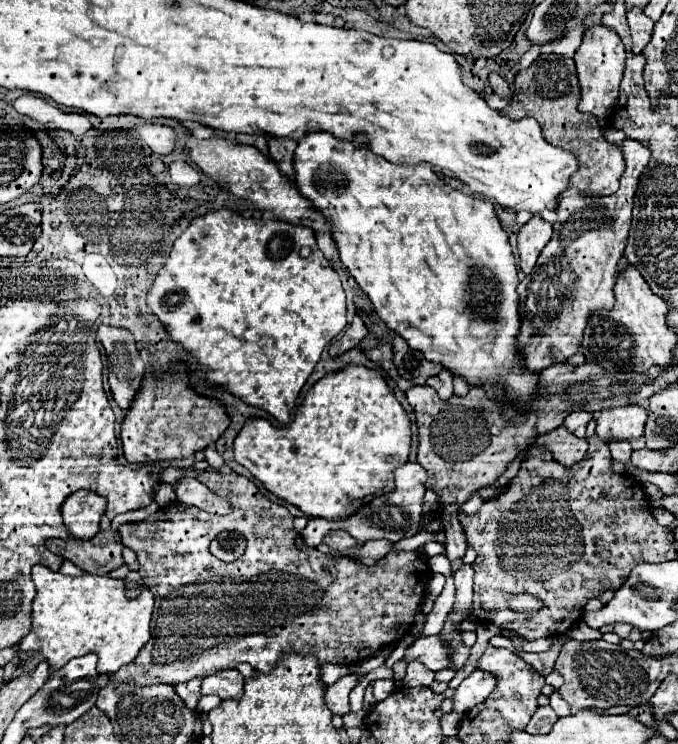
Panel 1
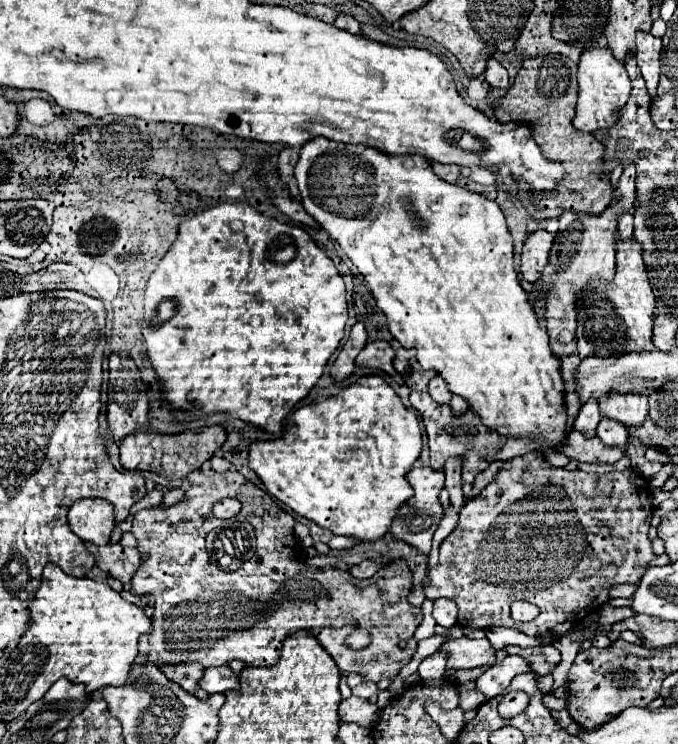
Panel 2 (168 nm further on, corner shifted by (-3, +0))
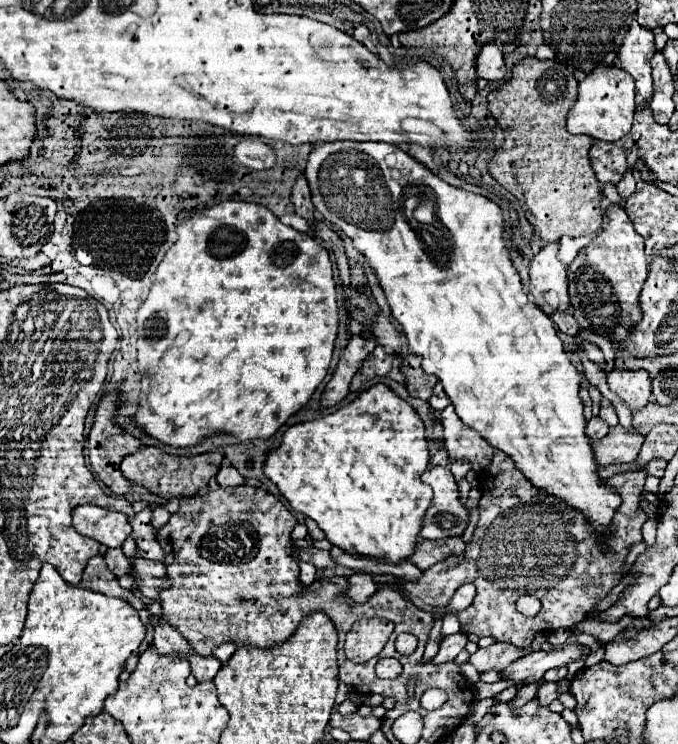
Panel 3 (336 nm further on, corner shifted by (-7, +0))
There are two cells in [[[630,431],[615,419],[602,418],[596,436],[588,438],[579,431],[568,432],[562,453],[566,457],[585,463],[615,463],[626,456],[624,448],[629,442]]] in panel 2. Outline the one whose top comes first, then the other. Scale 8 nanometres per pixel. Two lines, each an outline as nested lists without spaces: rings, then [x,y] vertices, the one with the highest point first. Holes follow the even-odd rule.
[[[602,418],[596,429],[596,436],[600,437],[607,446],[624,449],[629,442],[630,431],[615,419]]]
[[[579,431],[568,432],[566,444],[562,447],[566,457],[585,463],[615,463],[626,456],[625,450],[616,446],[607,446],[600,437],[585,437]]]

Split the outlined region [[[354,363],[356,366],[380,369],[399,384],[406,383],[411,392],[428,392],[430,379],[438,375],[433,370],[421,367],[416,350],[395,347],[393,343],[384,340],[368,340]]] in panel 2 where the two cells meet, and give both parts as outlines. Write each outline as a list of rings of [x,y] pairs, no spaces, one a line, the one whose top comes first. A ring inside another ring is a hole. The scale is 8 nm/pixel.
[[[368,340],[354,363],[356,363],[356,366],[365,366],[375,370],[380,369],[393,377],[399,384],[403,384],[404,380],[393,365],[395,355],[396,347],[393,343],[384,340]]]
[[[402,346],[396,347],[393,365],[411,392],[428,392],[430,379],[438,375],[433,370],[421,367],[416,358],[416,350],[405,349]]]

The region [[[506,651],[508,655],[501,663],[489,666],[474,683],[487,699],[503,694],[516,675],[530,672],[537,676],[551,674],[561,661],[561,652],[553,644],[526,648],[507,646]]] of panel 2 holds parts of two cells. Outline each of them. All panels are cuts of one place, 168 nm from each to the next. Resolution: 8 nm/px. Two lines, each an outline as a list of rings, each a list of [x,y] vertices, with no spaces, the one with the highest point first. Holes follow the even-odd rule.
[[[553,644],[547,646],[526,647],[507,646],[508,655],[519,655],[529,661],[532,672],[537,676],[544,676],[553,673],[555,667],[561,661],[561,652]]]
[[[507,655],[501,663],[489,666],[487,671],[477,678],[474,687],[485,694],[487,699],[493,699],[505,692],[516,675],[530,672],[532,672],[531,664],[524,657]]]

